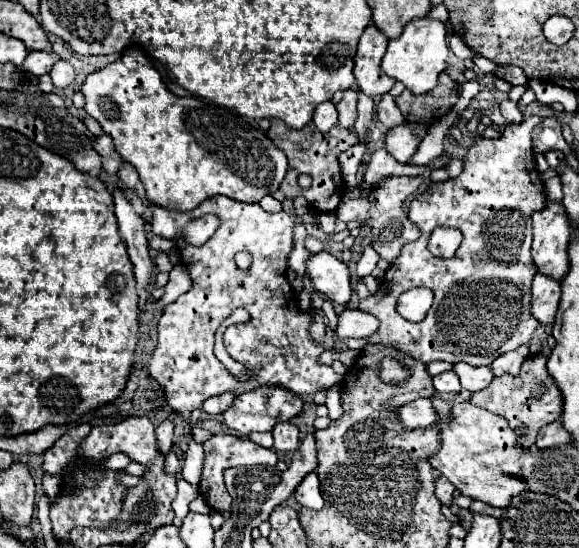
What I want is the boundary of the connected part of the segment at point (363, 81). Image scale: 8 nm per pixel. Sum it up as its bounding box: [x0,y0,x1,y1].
[354,24,396,98]

